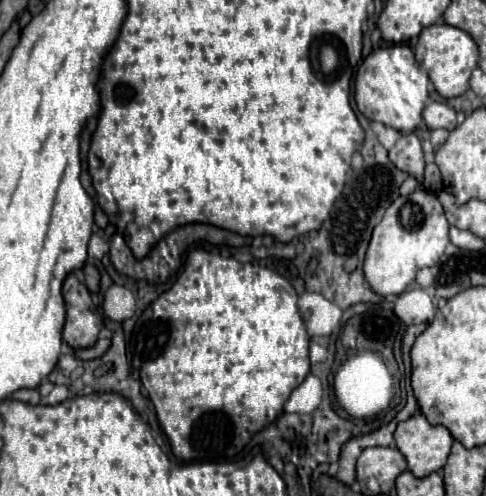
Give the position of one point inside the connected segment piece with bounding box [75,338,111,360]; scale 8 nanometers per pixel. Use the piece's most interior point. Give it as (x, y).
(100, 347)

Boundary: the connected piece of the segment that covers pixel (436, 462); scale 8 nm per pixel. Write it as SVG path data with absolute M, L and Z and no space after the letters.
M417 412L409 420L399 422L395 444L407 458L409 470L417 478L425 478L445 466L453 436L445 426L433 426L421 412Z

